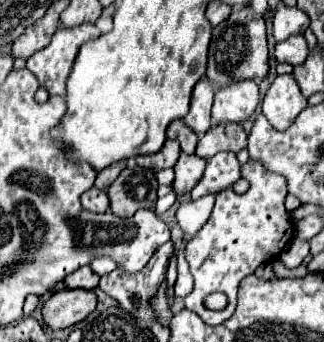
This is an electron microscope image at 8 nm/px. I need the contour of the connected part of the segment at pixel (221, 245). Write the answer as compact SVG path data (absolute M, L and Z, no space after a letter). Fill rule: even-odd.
M247 160L243 166L241 166L241 176L245 180L249 180L249 190L245 194L235 194L231 188L225 188L217 194L217 202L215 202L215 208L211 212L211 218L205 222L205 226L199 230L199 234L187 244L187 250L185 250L185 258L189 262L189 268L191 268L191 274L195 278L195 288L193 292L185 298L185 308L189 308L191 312L199 314L199 318L209 324L209 326L219 326L223 324L225 320L229 320L235 312L235 306L237 306L237 286L239 282L253 274L257 266L261 264L269 264L273 260L279 258L279 254L285 250L285 246L293 240L293 222L285 210L285 196L287 196L287 180L285 176L281 174L273 174L271 170L267 170L265 164L257 162L257 160ZM213 292L223 292L227 294L229 298L229 304L225 310L221 312L213 312L213 310L207 310L203 306L203 298L213 294Z

